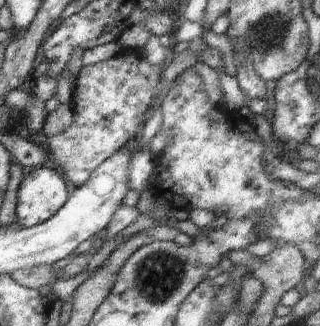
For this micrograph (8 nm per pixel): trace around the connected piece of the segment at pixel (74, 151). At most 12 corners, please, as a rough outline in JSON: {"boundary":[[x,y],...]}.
{"boundary":[[138,50],[84,66],[46,135],[71,189],[151,114],[164,67]]}

